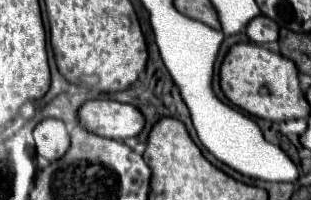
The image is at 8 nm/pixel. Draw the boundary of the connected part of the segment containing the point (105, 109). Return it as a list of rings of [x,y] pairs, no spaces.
[[[99,99],[87,101],[79,109],[79,123],[95,135],[121,141],[139,135],[145,127],[145,117],[135,105]]]

